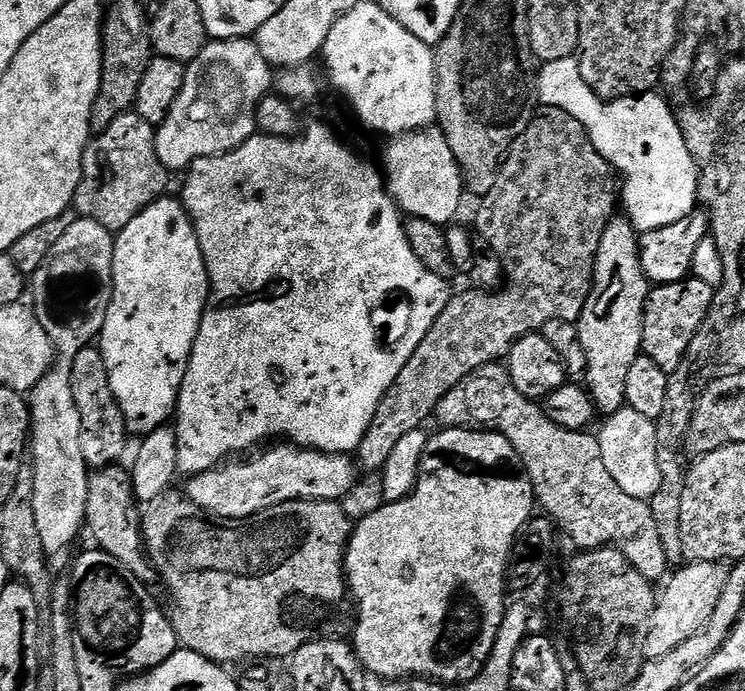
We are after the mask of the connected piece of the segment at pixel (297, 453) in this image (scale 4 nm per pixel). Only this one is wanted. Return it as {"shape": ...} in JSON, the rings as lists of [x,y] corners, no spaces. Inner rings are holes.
{"shape":[[[284,442],[281,448],[272,448],[269,452],[254,457],[253,460],[244,460],[241,464],[232,463],[221,463],[217,467],[200,472],[197,476],[187,477],[186,480],[188,483],[186,494],[190,500],[203,512],[208,513],[213,518],[219,518],[221,521],[256,518],[267,513],[269,508],[291,500],[334,500],[340,502],[345,499],[343,496],[355,486],[356,476],[358,477],[358,468],[351,455],[338,452],[317,452],[315,448],[293,446],[288,442]]]}

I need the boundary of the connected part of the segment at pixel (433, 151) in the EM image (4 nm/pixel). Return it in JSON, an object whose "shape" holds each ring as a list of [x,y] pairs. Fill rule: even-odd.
{"shape":[[[429,126],[405,132],[387,142],[382,168],[384,172],[388,171],[386,187],[397,208],[409,217],[426,218],[426,222],[441,226],[451,225],[460,212],[460,199],[466,196],[466,189],[454,150],[450,150],[444,133],[439,127]]]}

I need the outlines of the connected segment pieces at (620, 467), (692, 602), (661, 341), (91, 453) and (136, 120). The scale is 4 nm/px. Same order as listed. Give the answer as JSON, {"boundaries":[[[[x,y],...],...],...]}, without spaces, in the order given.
{"boundaries":[[[[627,406],[620,408],[613,416],[603,421],[604,429],[598,432],[602,462],[606,462],[606,470],[626,494],[639,500],[649,501],[657,493],[662,475],[658,470],[658,450],[656,449],[656,425],[651,420],[642,418],[638,410]]],[[[697,560],[677,567],[667,577],[663,585],[665,588],[660,588],[656,597],[656,607],[649,622],[649,632],[644,639],[645,660],[657,660],[670,654],[670,650],[682,646],[686,638],[694,638],[694,634],[698,634],[698,630],[706,626],[706,618],[710,618],[710,613],[714,611],[718,597],[726,586],[728,569],[729,565],[719,560]]],[[[695,278],[679,280],[673,284],[657,284],[648,293],[648,300],[644,303],[644,321],[642,322],[642,352],[662,370],[671,373],[677,370],[679,363],[690,346],[691,339],[698,334],[698,330],[709,319],[708,311],[712,308],[712,294],[714,288],[704,281]]],[[[89,346],[78,350],[72,367],[72,386],[74,406],[78,406],[78,418],[82,418],[82,458],[89,469],[107,468],[123,461],[120,459],[130,439],[128,423],[124,421],[122,410],[114,398],[114,390],[110,390],[106,362],[99,347]]],[[[135,110],[124,112],[118,118],[106,126],[106,130],[93,135],[88,141],[88,148],[84,151],[84,165],[82,166],[82,178],[78,182],[78,190],[74,201],[74,211],[77,217],[85,220],[93,220],[102,226],[109,228],[113,234],[121,232],[146,206],[150,206],[155,200],[161,199],[168,188],[169,169],[162,166],[156,149],[156,128],[146,122]]]]}

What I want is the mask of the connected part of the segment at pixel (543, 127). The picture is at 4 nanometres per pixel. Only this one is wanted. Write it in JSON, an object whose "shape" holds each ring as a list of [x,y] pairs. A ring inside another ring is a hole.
{"shape":[[[541,107],[539,111],[537,111],[535,115],[533,115],[530,126],[526,126],[526,130],[522,130],[522,134],[519,136],[519,138],[517,138],[516,141],[512,143],[511,150],[508,151],[507,156],[504,157],[503,164],[500,165],[498,182],[494,182],[494,186],[491,188],[491,190],[488,191],[487,196],[483,197],[483,199],[479,201],[479,204],[480,209],[478,209],[476,212],[477,229],[475,228],[475,231],[478,233],[478,236],[478,231],[480,231],[481,238],[484,239],[490,247],[492,247],[489,248],[491,255],[494,255],[501,260],[501,266],[503,268],[503,275],[506,277],[506,283],[499,290],[475,290],[476,292],[464,292],[461,294],[461,296],[458,296],[458,294],[456,294],[451,297],[448,305],[446,305],[445,309],[442,310],[442,314],[438,317],[437,321],[434,322],[432,327],[430,327],[429,333],[426,334],[424,339],[422,339],[421,345],[418,346],[416,351],[414,351],[414,354],[411,355],[410,360],[406,362],[406,366],[402,366],[397,371],[396,381],[393,382],[393,384],[389,384],[388,389],[386,389],[386,391],[382,393],[380,401],[378,402],[378,410],[374,410],[374,418],[370,422],[370,426],[366,426],[366,434],[362,434],[362,442],[356,447],[356,451],[354,453],[355,463],[358,465],[359,471],[361,473],[379,473],[381,470],[383,470],[386,466],[386,462],[390,458],[390,454],[394,450],[394,446],[398,446],[398,442],[402,438],[406,438],[406,434],[410,434],[410,430],[418,430],[419,428],[424,428],[425,425],[427,425],[427,420],[429,419],[431,421],[433,419],[436,407],[438,406],[438,402],[442,402],[442,398],[445,396],[445,394],[447,394],[450,390],[454,390],[454,386],[458,386],[462,381],[464,381],[467,376],[470,375],[471,372],[476,372],[482,366],[486,366],[487,364],[495,364],[497,362],[503,361],[505,357],[507,357],[509,350],[511,350],[521,338],[523,338],[524,336],[529,336],[531,332],[543,329],[543,326],[546,322],[550,322],[551,320],[571,320],[573,322],[579,321],[582,310],[584,309],[584,307],[586,306],[586,302],[588,301],[588,295],[590,295],[592,292],[592,275],[596,272],[596,255],[598,254],[598,246],[602,242],[602,234],[606,230],[606,226],[609,224],[609,222],[611,222],[612,217],[617,215],[618,212],[618,176],[614,171],[612,165],[609,164],[608,160],[606,158],[602,158],[602,154],[598,154],[598,150],[594,148],[594,143],[590,142],[590,138],[588,137],[588,134],[583,128],[581,122],[578,122],[576,118],[572,118],[570,114],[568,114],[564,109]]]}

